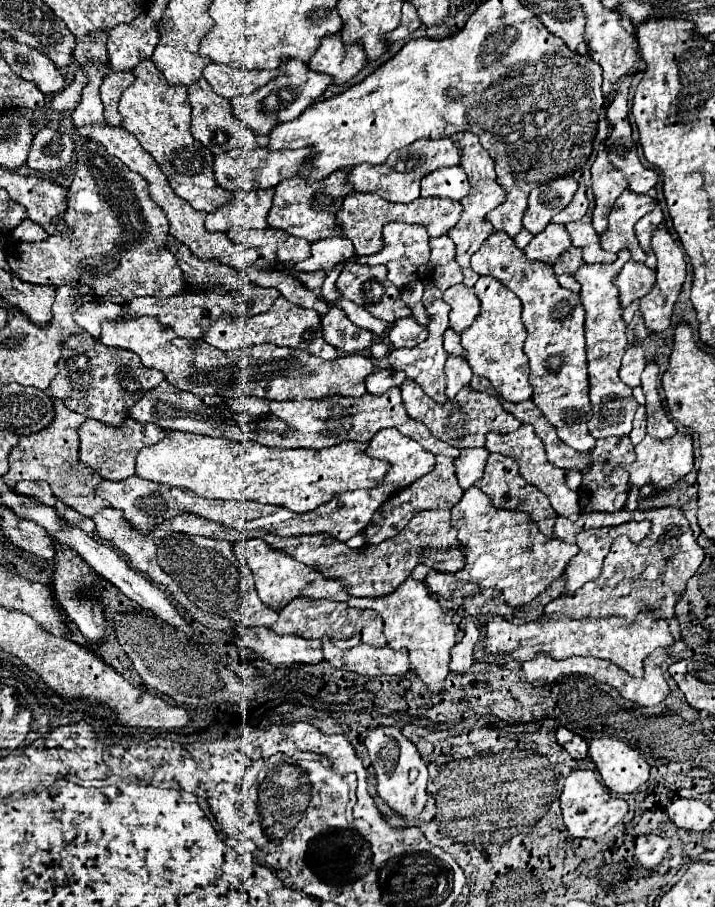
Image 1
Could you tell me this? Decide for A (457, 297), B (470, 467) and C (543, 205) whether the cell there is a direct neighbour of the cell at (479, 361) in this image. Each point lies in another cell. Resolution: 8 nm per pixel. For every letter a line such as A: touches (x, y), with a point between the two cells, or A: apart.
A: touches (478, 312)
B: apart
C: apart

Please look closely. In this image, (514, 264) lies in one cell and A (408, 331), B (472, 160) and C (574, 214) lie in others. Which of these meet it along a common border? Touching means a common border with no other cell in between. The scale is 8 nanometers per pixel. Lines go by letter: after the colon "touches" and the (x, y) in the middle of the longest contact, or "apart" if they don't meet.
A: apart
B: touches (473, 253)
C: apart

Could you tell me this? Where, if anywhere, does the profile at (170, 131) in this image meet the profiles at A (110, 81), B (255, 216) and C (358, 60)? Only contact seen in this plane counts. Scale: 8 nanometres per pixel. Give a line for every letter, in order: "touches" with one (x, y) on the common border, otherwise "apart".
A: touches (120, 96)
B: touches (221, 205)
C: apart

